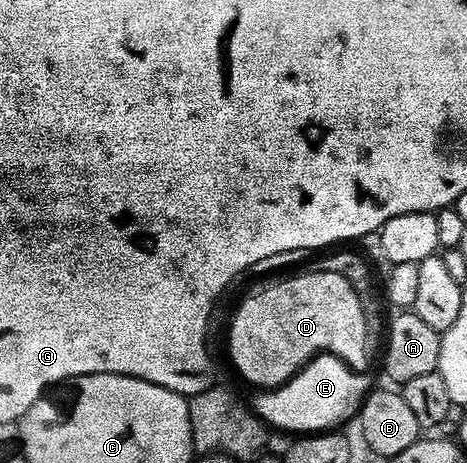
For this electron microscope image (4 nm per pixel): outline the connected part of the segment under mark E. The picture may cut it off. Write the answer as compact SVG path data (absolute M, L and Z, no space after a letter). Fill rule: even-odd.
M317 354L283 385L253 392L256 394L250 400L250 407L269 426L294 430L294 433L326 431L353 418L371 387L365 372L355 371L335 354Z

